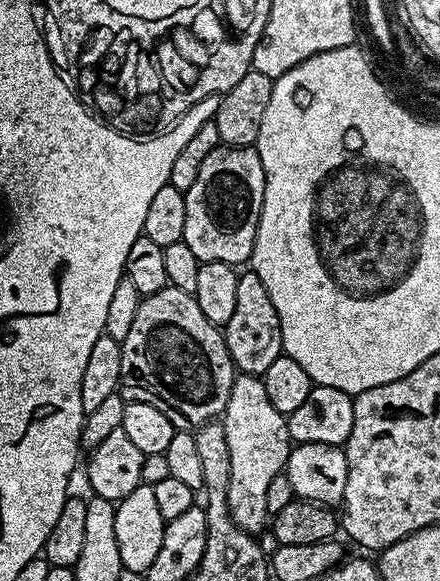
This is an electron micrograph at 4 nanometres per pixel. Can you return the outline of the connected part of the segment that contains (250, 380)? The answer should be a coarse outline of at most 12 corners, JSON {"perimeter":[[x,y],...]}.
{"perimeter":[[238,374],[220,422],[230,513],[268,524],[268,485],[292,447],[261,376]]}

